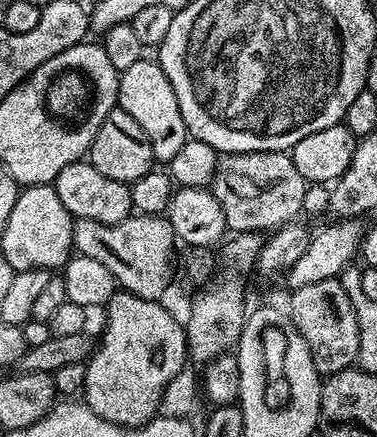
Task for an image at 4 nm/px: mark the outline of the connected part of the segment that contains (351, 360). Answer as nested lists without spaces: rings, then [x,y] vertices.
[[[339,278],[297,286],[291,293],[292,299],[289,300],[287,309],[294,328],[302,340],[306,340],[306,348],[310,348],[310,356],[317,372],[321,376],[327,376],[355,367],[359,340],[358,318]]]

